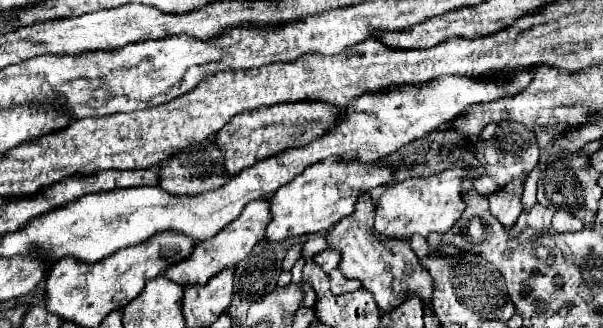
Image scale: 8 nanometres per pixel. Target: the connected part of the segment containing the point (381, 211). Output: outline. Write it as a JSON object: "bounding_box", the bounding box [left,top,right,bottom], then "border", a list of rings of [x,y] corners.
{"bounding_box":[376,165,474,239],"border":[[[456,165],[432,177],[406,179],[402,183],[386,187],[376,205],[376,232],[394,239],[410,239],[416,233],[422,237],[428,237],[430,233],[444,235],[464,211],[462,183],[472,181],[468,173],[474,173],[474,169],[462,169],[460,165]]]}

